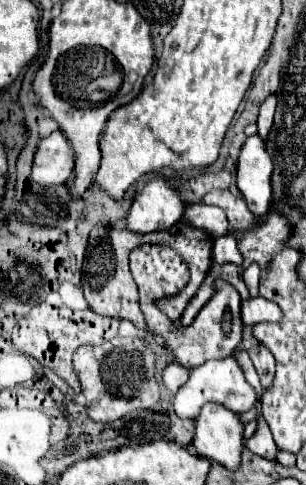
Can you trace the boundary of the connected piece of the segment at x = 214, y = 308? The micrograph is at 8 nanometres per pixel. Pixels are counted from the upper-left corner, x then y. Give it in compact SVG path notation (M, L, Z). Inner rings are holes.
M217 278L215 282L215 292L211 296L211 300L203 306L203 310L197 314L197 318L193 320L193 324L189 324L187 328L177 328L169 318L165 318L165 314L161 314L155 304L141 304L141 310L145 314L145 324L147 324L147 332L161 338L165 342L165 348L169 348L175 356L175 362L181 364L183 368L195 368L207 360L219 360L219 358L227 358L233 356L235 350L241 344L241 298L239 292L227 282ZM231 310L233 314L233 328L231 328L231 338L223 338L221 334L221 318L223 312Z

